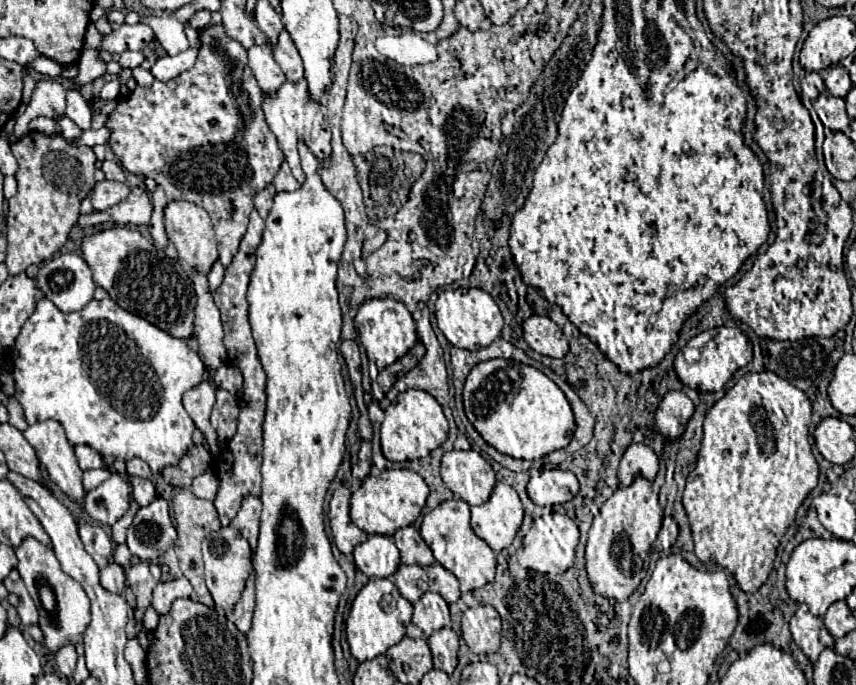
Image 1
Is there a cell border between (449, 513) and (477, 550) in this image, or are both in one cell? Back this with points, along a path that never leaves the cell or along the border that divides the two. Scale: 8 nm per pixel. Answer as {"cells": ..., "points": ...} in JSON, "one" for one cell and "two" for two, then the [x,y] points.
{"cells":"one","points":[[459,539]]}

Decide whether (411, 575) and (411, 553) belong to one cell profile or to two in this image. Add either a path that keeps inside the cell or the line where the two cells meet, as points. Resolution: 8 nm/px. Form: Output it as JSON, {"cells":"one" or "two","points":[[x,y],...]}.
{"cells":"two","points":[[400,563],[408,565],[417,565],[426,568]]}

